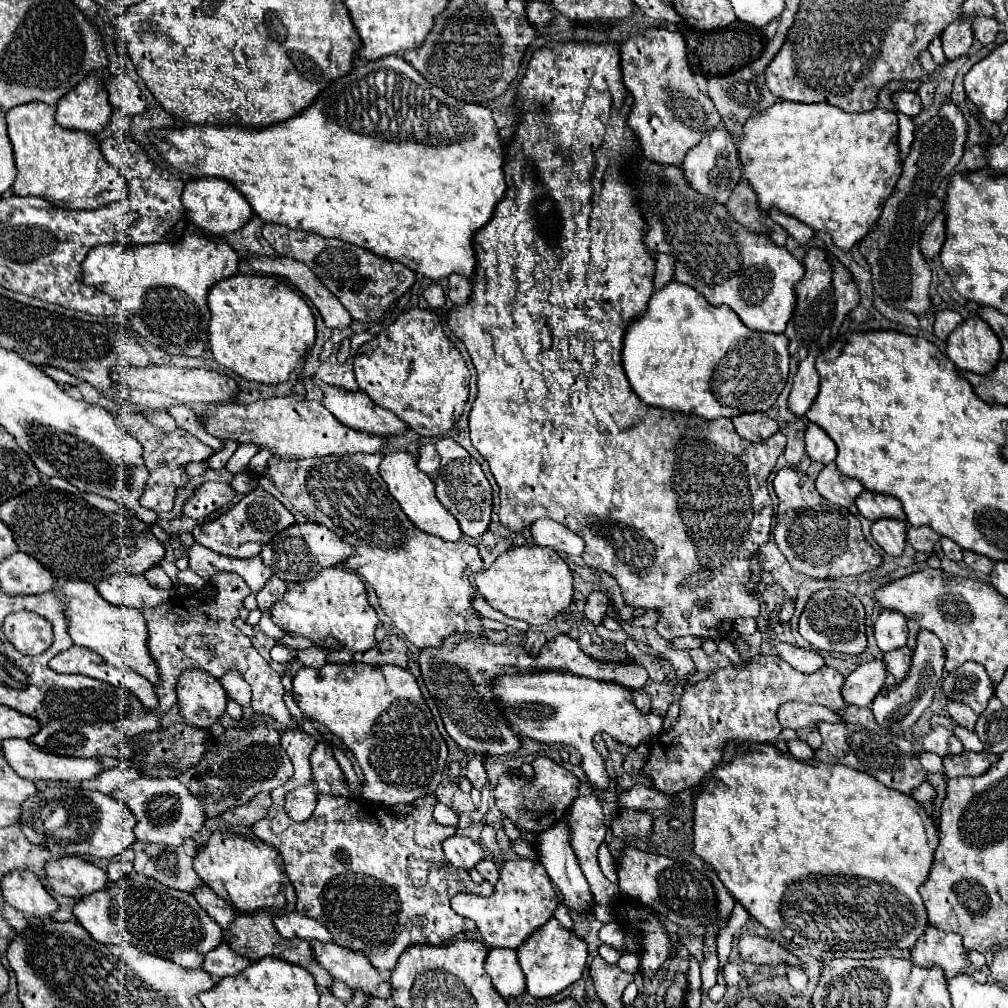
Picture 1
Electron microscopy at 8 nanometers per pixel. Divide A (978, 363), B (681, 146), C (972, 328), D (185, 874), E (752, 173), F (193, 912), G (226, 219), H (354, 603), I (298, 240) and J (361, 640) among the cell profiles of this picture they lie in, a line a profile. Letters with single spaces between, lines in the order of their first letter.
A C
B
D
E
F
G
H J
I

